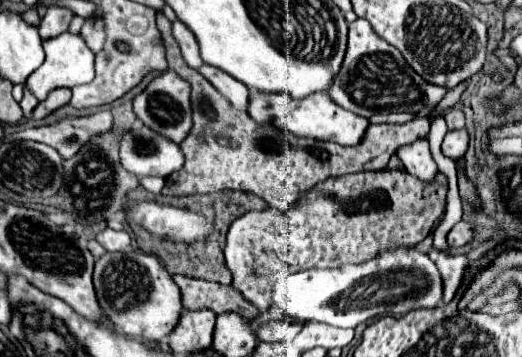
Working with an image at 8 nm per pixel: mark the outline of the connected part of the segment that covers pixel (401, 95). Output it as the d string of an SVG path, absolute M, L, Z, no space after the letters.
M357 19L349 23L349 41L347 55L343 59L343 71L335 75L335 83L329 87L331 99L347 111L353 111L363 117L371 117L375 113L405 113L405 111L425 111L435 107L447 89L431 85L407 65L399 49L391 47L385 39L375 35L371 25L365 19Z

